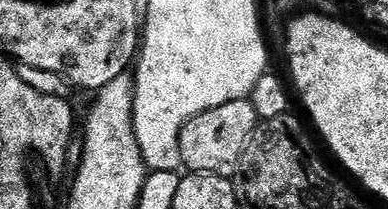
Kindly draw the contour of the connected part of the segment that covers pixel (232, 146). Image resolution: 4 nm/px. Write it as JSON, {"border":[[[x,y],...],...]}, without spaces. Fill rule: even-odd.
{"border":[[[249,99],[228,101],[228,105],[220,105],[216,109],[208,109],[192,117],[192,121],[184,125],[178,138],[182,167],[187,172],[199,175],[233,176],[242,162],[244,149],[259,122],[256,109]]]}

